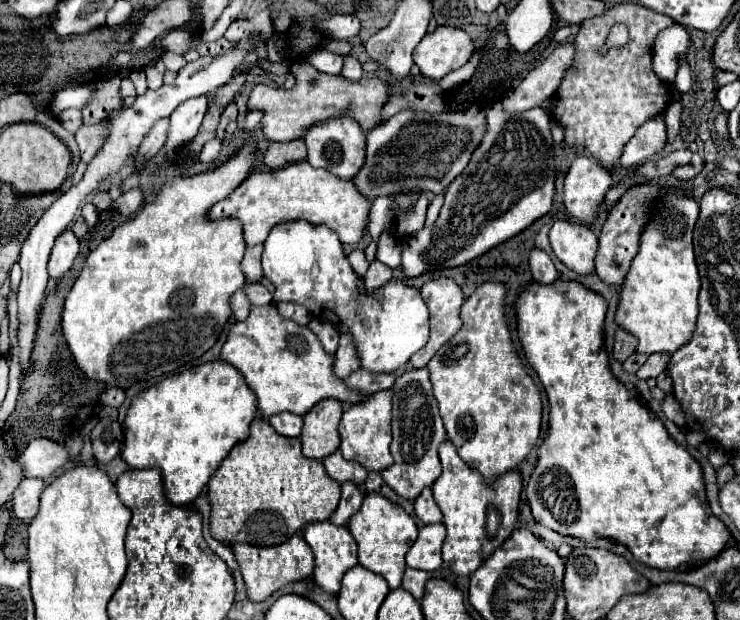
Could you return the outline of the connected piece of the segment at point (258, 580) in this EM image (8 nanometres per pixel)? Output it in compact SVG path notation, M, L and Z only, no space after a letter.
M292 536L288 542L272 548L256 548L248 544L236 544L234 546L234 556L238 560L240 572L246 582L246 592L252 602L262 602L270 598L276 590L284 588L290 582L298 582L302 578L308 578L314 568L314 556L308 544L304 542L302 536Z

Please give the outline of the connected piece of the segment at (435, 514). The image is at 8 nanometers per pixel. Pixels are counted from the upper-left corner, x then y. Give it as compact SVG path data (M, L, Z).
M424 488L424 492L414 500L414 508L416 508L416 516L418 516L424 524L442 522L442 512L440 512L440 508L436 506L430 488Z

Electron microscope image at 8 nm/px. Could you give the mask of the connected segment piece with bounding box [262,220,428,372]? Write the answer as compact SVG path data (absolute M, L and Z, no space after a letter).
M304 220L284 222L274 226L270 236L264 242L262 254L264 276L276 286L274 300L276 302L298 302L304 304L316 318L332 322L340 332L350 332L356 348L360 366L370 372L396 372L402 368L414 352L426 346L428 342L428 308L420 296L420 292L408 286L404 280L390 280L382 288L368 292L364 288L364 280L354 274L348 264L348 258L342 250L342 244L334 232L328 228L316 228L312 224L304 224Z

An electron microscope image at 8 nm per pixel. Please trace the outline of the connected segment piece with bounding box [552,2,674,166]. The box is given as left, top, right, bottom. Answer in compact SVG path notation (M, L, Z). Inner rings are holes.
M622 2L622 4L614 4L612 8L606 10L604 16L596 16L596 18L588 18L582 22L582 28L578 32L578 36L574 38L576 44L576 66L574 70L570 70L566 74L566 78L562 80L556 98L554 98L554 108L552 108L552 116L562 122L566 126L566 142L568 144L576 144L576 146L584 146L592 158L600 160L604 166L612 166L620 160L624 146L628 144L628 140L636 134L636 130L650 118L662 114L662 110L668 108L670 104L670 92L666 82L658 80L656 74L652 72L652 46L654 46L654 38L660 30L672 26L674 20L670 20L664 14L652 12L648 8L644 8L638 2ZM614 24L626 24L628 28L628 44L618 48L610 48L610 52L606 56L602 56L598 50L600 46L606 42L610 28Z

